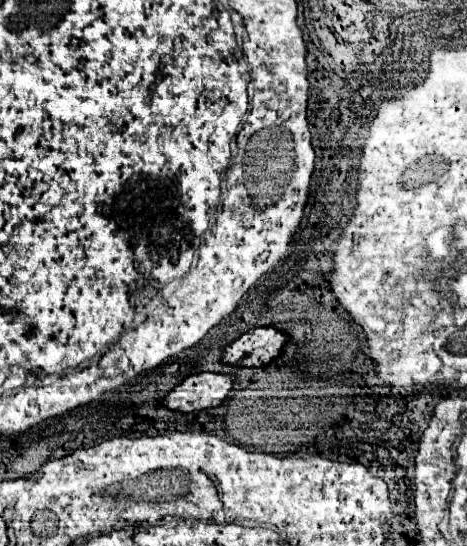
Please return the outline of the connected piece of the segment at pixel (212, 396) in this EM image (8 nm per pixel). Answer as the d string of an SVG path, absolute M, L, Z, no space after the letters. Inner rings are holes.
M218 372L192 374L164 398L164 406L178 412L214 408L228 396L234 386L234 380L234 376Z

